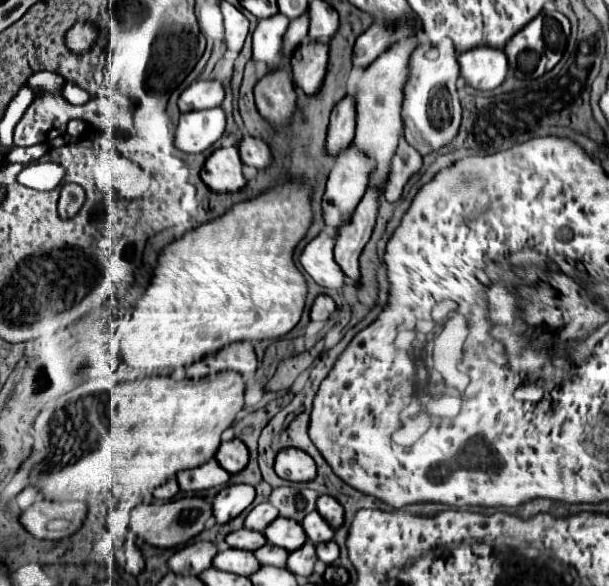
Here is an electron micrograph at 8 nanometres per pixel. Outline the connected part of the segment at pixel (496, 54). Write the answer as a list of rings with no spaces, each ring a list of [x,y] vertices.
[[[476,47],[470,49],[468,53],[460,53],[458,63],[462,77],[474,89],[482,89],[482,91],[496,89],[508,73],[508,59],[502,49]]]

